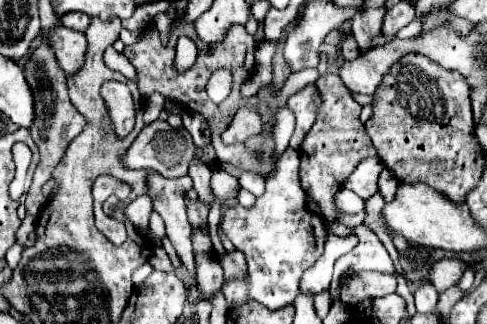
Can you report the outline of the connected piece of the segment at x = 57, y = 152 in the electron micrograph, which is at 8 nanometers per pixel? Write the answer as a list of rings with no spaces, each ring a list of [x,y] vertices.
[[[50,31],[42,33],[42,43],[26,57],[26,63],[24,63],[26,81],[30,83],[30,89],[34,91],[34,109],[36,111],[34,111],[34,127],[30,127],[30,135],[32,135],[34,143],[40,149],[40,163],[38,163],[38,167],[34,171],[32,187],[28,191],[28,197],[26,197],[26,209],[28,209],[30,215],[26,215],[26,219],[18,227],[16,243],[24,243],[28,239],[28,235],[30,235],[30,231],[34,231],[34,221],[36,221],[34,217],[46,205],[46,199],[42,197],[42,185],[52,177],[52,171],[60,163],[62,155],[66,153],[66,147],[84,129],[84,117],[78,115],[76,107],[70,103],[68,89],[66,89],[66,73],[58,67],[56,55],[54,55],[54,51],[52,51],[52,47],[48,43],[48,33]]]

